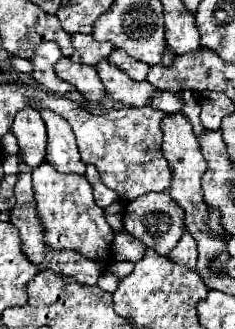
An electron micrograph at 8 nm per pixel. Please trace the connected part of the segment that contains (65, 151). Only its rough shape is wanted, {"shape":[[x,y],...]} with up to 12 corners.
{"shape":[[40,109],[48,129],[46,161],[60,173],[86,173],[74,133]]}

